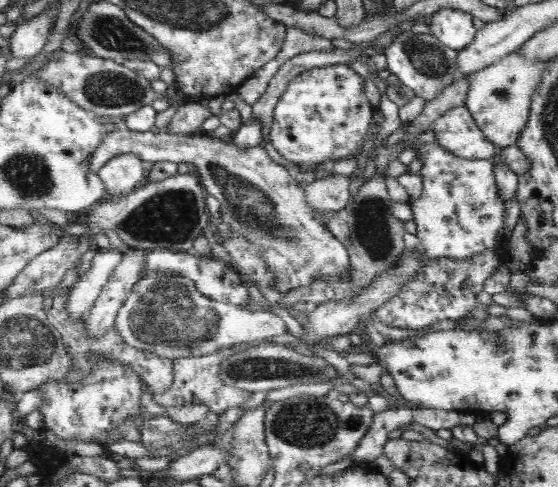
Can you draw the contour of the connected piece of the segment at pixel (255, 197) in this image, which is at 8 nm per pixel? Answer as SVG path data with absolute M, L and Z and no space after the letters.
M124 126L110 132L92 154L90 166L95 172L107 164L114 156L134 154L142 161L153 163L161 161L185 162L193 168L200 177L201 184L208 194L213 195L220 202L221 218L232 232L240 232L247 236L249 242L257 245L265 257L270 272L278 274L278 290L289 290L299 286L309 286L317 278L326 280L327 277L341 276L350 266L350 254L346 247L339 243L330 233L328 227L321 225L321 221L313 215L313 209L305 201L305 187L295 180L287 167L275 163L261 145L239 149L231 139L220 139L209 134L205 135L175 135L161 130L158 134L152 131L134 131Z

